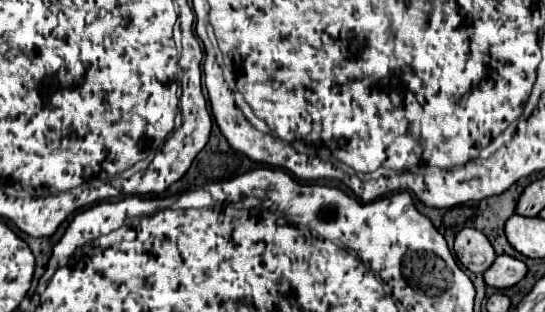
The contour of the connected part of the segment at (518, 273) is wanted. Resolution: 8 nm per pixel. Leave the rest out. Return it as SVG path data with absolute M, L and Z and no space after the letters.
M500 254L492 262L492 266L484 272L484 280L488 286L494 288L510 288L516 282L520 282L526 276L526 272L528 268L522 260L508 254Z

